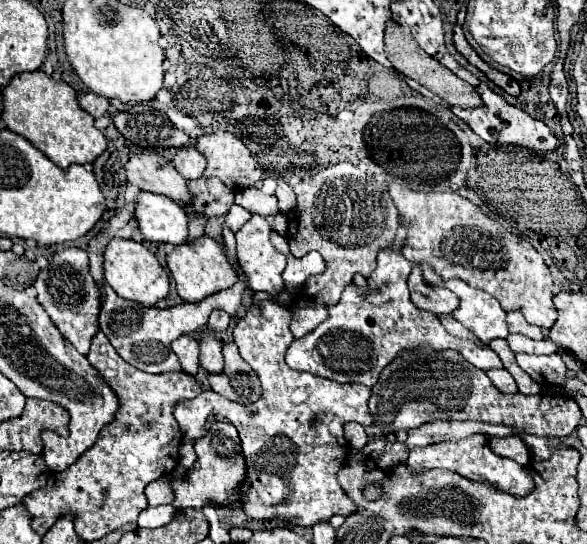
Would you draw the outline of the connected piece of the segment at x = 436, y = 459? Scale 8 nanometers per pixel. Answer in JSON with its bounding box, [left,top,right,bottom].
[406,438,534,498]

